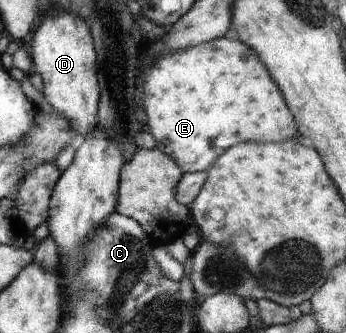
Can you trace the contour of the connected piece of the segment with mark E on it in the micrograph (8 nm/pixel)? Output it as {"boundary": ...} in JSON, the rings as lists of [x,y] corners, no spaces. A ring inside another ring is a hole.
{"boundary":[[[227,35],[184,50],[164,52],[143,67],[142,84],[141,103],[156,140],[155,148],[168,154],[183,173],[207,173],[220,154],[241,142],[279,143],[298,135],[295,118],[266,66],[238,38],[230,39]]]}

